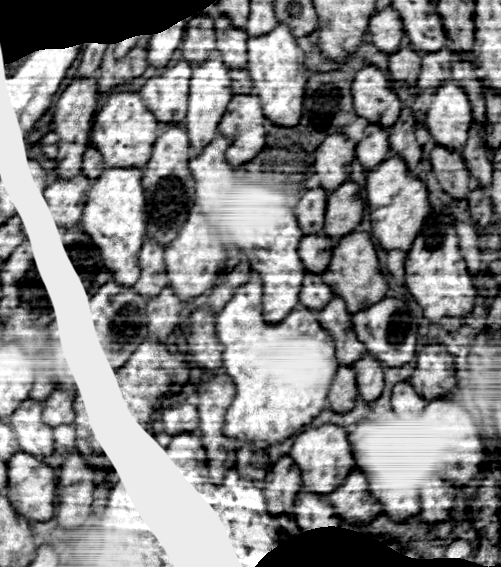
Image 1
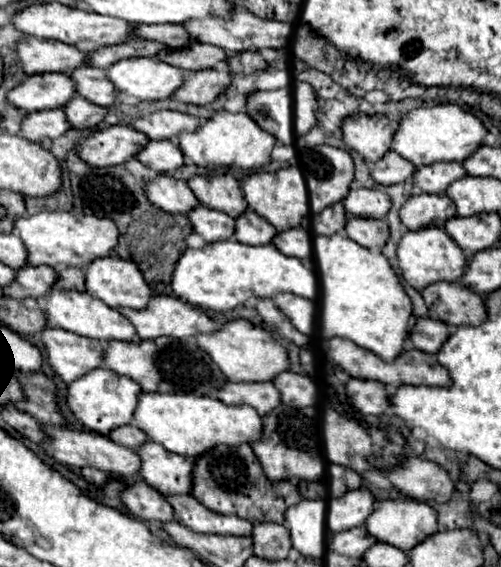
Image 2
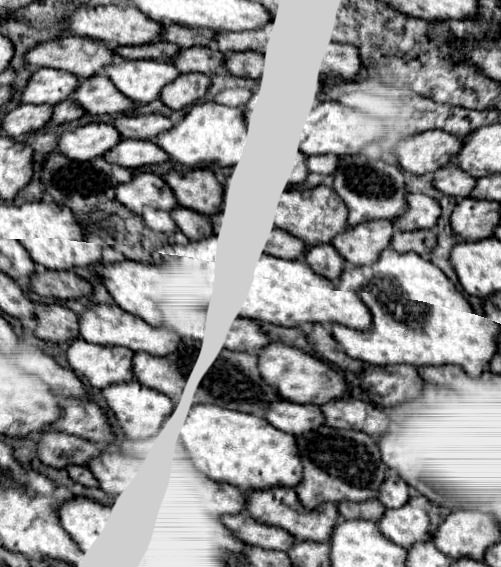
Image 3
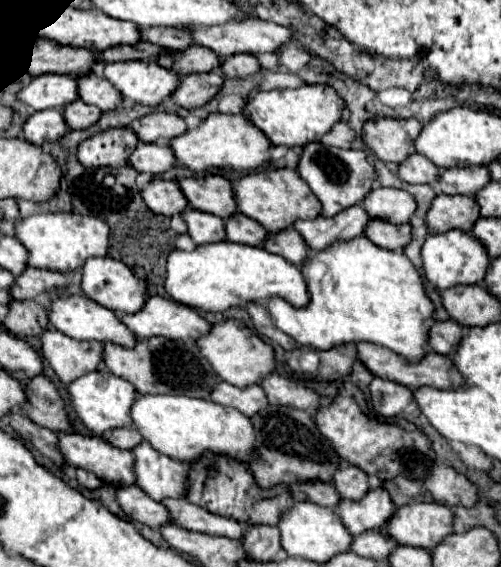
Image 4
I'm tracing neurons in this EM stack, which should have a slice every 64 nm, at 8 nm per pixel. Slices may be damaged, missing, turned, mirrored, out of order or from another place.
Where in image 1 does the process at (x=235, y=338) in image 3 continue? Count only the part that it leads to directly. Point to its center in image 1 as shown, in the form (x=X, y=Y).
(x=213, y=180)

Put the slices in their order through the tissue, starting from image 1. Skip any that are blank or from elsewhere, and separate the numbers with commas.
1, 2, 4, 3

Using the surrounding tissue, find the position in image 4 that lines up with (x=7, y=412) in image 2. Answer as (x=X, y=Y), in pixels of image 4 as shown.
(x=1, y=412)

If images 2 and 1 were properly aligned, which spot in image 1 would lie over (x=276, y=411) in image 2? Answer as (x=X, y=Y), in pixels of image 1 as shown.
(x=139, y=304)

